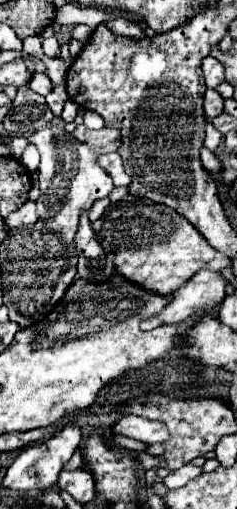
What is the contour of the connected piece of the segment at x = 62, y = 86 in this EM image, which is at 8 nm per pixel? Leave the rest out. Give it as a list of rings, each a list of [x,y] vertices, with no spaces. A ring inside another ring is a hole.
[[[64,81],[58,83],[58,85],[54,85],[52,93],[46,95],[46,103],[48,103],[48,107],[52,109],[54,115],[62,113],[62,107],[64,107],[66,101],[68,101],[68,91],[66,91],[66,83]]]

